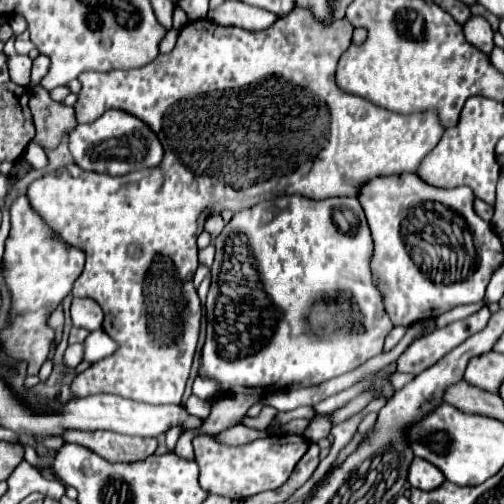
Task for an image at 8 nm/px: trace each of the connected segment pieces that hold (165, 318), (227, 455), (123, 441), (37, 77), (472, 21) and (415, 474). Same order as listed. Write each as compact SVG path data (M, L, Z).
M295 7L289 15L277 19L267 31L259 31L259 33L251 33L251 31L245 31L239 27L223 27L211 19L199 19L199 21L189 21L179 31L177 45L173 47L171 53L157 55L155 61L151 61L145 67L129 69L129 71L109 71L109 73L83 73L79 77L79 81L83 85L83 89L79 93L79 101L75 103L75 113L77 113L79 123L95 121L107 109L123 109L131 115L137 115L139 119L149 123L149 127L153 127L153 131L157 131L161 145L165 149L165 157L159 167L143 171L143 175L139 175L139 177L133 177L133 173L127 173L123 177L111 177L105 173L103 175L91 173L77 165L69 165L61 171L49 173L49 175L33 181L27 189L27 197L31 199L31 205L35 207L35 211L39 211L43 215L43 219L53 227L53 231L59 231L59 235L63 237L65 243L85 249L87 263L83 269L83 285L73 285L73 297L91 297L101 305L101 309L105 313L103 331L119 345L117 351L109 359L101 359L101 361L93 363L89 369L85 369L83 373L75 375L75 379L69 385L73 399L81 399L81 397L97 395L97 393L113 393L113 395L119 395L125 399L153 403L153 405L161 405L161 403L179 405L181 403L185 383L189 379L189 369L191 369L195 349L197 349L199 327L201 327L201 301L199 301L197 289L191 279L199 265L197 263L197 237L203 231L207 215L223 213L225 209L237 213L237 211L255 207L257 203L269 201L283 193L285 195L301 195L301 197L315 199L315 201L329 199L329 197L357 197L361 185L369 183L375 177L415 173L417 167L421 165L421 161L429 155L429 151L433 151L433 147L439 143L439 139L443 135L443 127L439 125L437 115L433 115L429 111L417 113L417 115L391 113L391 111L381 109L361 97L341 93L341 89L335 87L335 65L337 65L341 53L351 45L351 33L353 33L353 25L347 19L335 19L333 23L323 23L313 15L311 9L305 9L305 7Z
M199 433L193 439L195 461L199 465L199 485L207 493L219 493L231 499L245 499L255 493L281 487L297 461L305 455L309 441L303 435L269 435L263 439L255 439L245 445L225 445L217 441L217 435Z
M67 429L63 431L63 439L71 443L79 443L83 447L89 447L97 455L109 459L111 463L131 463L145 459L155 453L157 439L141 439L141 437L129 437L113 431L79 431L79 429Z
M39 55L35 61L33 61L33 71L31 71L31 87L37 87L41 83L41 79L45 77L45 73L49 71L49 65L51 61L45 57L45 55Z
M471 15L467 19L467 23L463 25L463 33L465 33L465 39L469 43L487 51L487 55L491 53L491 49L493 49L493 29L491 29L491 25L487 23L485 17Z
M413 459L413 467L409 467L409 483L411 487L423 489L423 491L433 491L435 487L441 487L445 481L445 475L437 471L429 461L425 459Z

